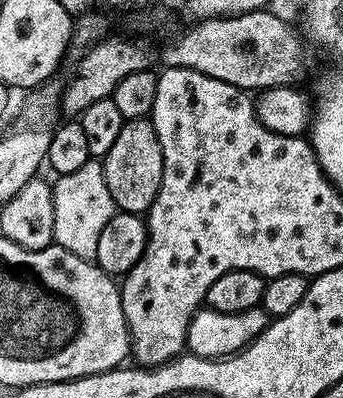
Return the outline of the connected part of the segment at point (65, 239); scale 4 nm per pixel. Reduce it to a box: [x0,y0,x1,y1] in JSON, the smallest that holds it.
[51,159,117,258]

